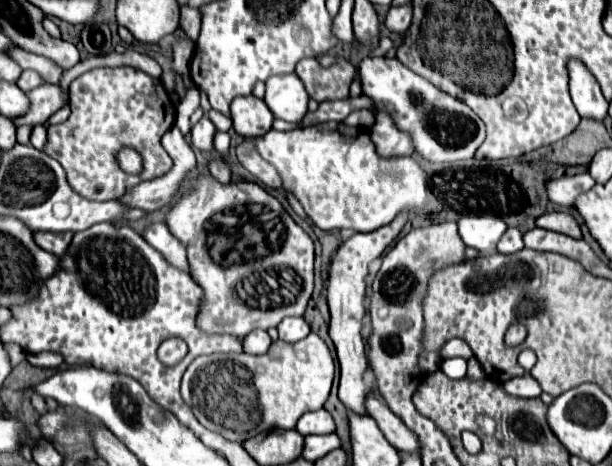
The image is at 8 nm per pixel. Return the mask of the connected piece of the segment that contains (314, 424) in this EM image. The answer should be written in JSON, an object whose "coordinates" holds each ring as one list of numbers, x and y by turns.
{"coordinates":[[326,408,302,414,298,424,296,424,296,428,304,436,308,436,308,434,330,434,330,432,336,432,336,424,332,420,332,414]]}

